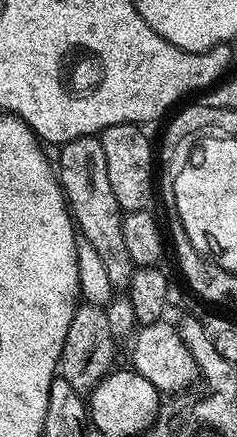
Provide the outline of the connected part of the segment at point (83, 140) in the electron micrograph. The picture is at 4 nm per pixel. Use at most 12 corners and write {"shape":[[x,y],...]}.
{"shape":[[99,136],[58,149],[57,175],[78,235],[112,289],[131,285],[125,215]]}

